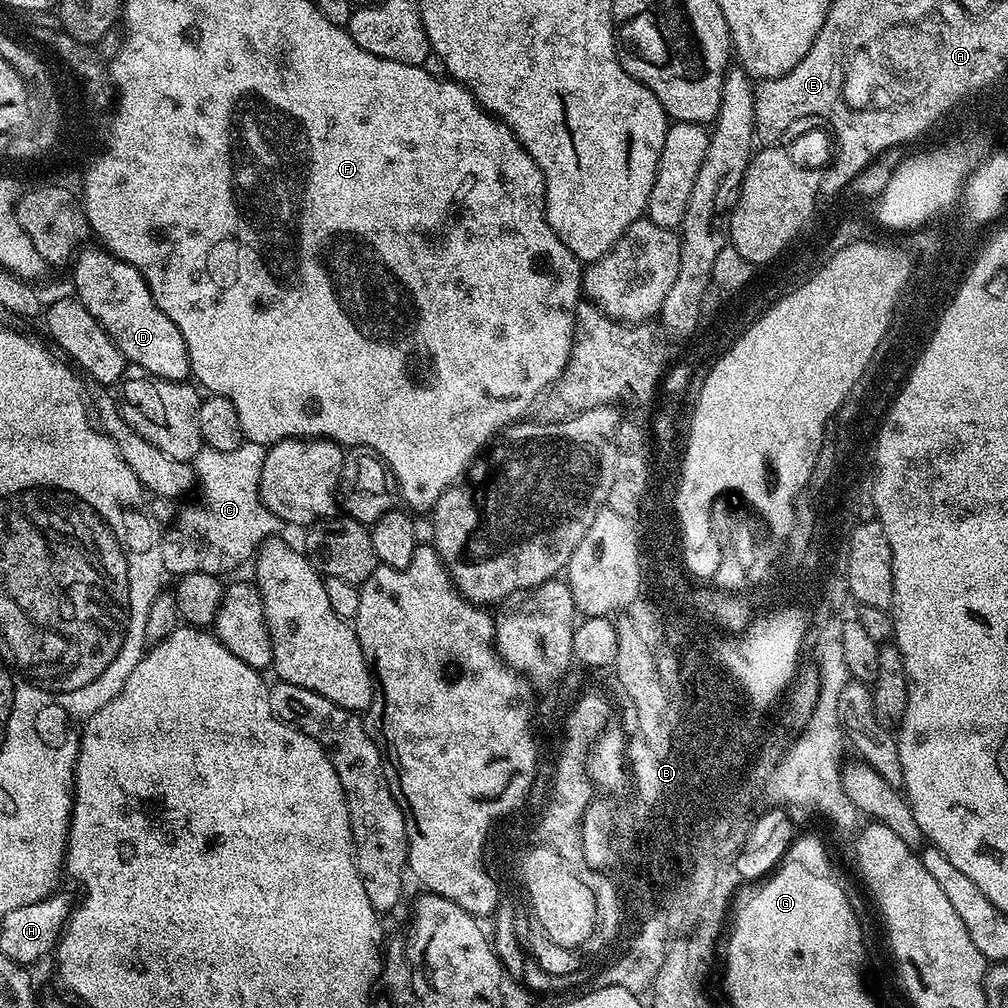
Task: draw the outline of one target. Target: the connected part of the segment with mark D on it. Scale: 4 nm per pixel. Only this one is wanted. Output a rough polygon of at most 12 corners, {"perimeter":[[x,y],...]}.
{"perimeter":[[103,247],[71,265],[75,299],[129,365],[180,382],[188,347],[142,274]]}

